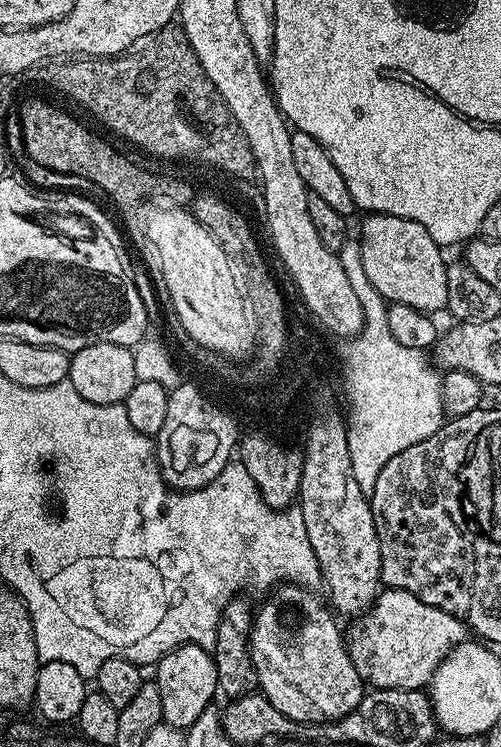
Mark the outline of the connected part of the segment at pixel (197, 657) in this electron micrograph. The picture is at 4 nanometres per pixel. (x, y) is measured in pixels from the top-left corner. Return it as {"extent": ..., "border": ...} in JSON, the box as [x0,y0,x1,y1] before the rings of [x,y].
{"extent":[154,644,220,730],"border":[[[180,644],[161,658],[155,665],[154,682],[160,687],[162,694],[163,723],[177,730],[188,729],[218,696],[220,679],[216,673],[213,653],[199,644]]]}

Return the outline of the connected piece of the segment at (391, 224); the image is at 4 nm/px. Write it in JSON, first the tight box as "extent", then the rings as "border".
{"extent":[359,214,448,314],"border":[[[368,214],[363,218],[360,232],[364,240],[359,241],[363,266],[370,282],[385,301],[416,308],[420,314],[443,309],[448,302],[448,264],[440,253],[443,252],[441,245],[430,238],[426,226],[401,216]]]}

